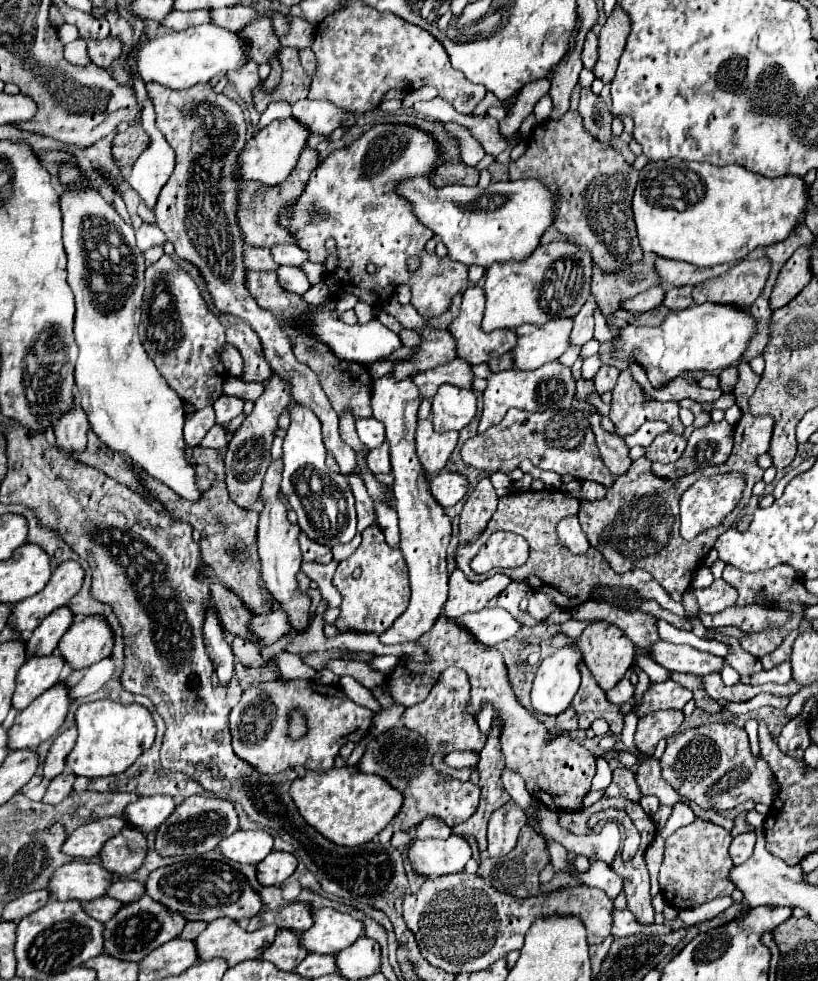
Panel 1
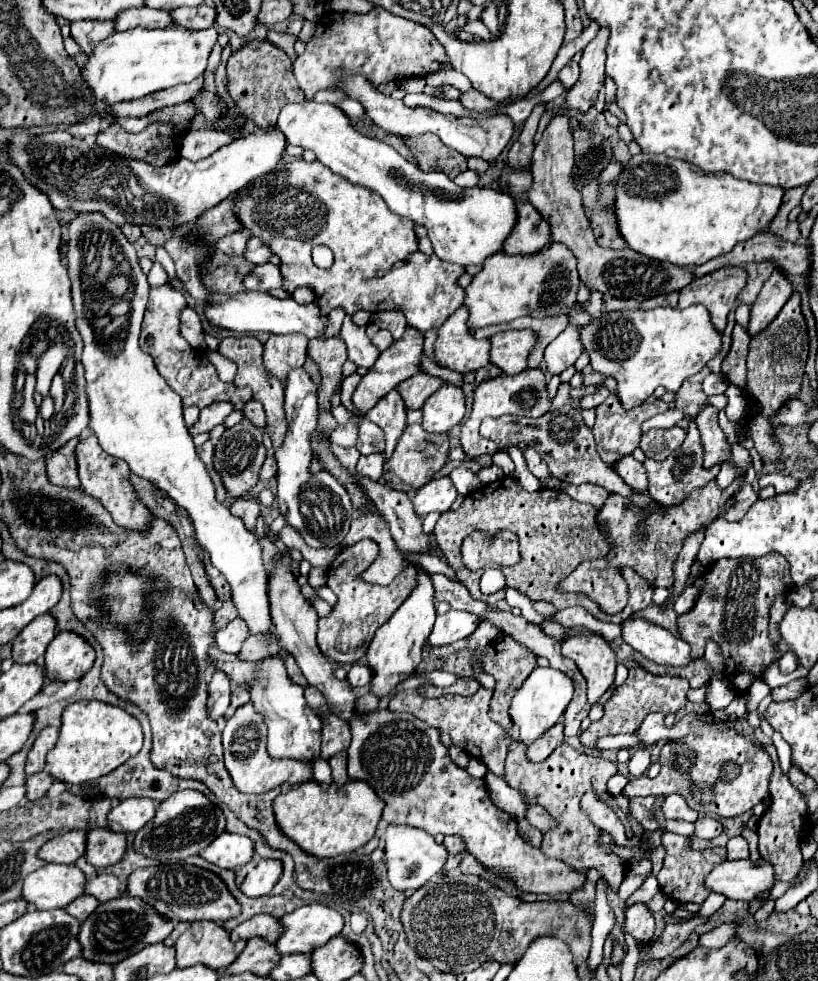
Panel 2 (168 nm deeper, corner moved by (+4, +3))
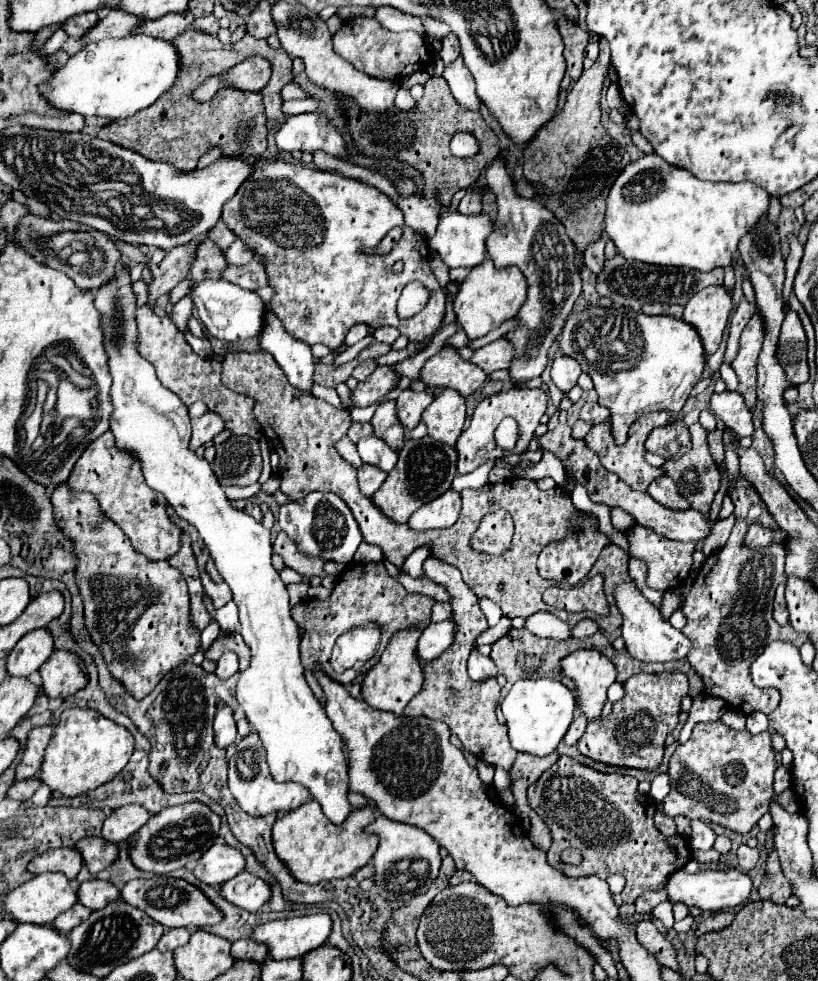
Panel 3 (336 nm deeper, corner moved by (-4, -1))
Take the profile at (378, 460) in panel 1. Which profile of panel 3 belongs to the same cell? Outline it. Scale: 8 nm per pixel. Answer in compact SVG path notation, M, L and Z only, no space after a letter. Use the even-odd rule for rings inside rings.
M362 464L358 468L358 488L366 498L372 498L372 494L384 484L386 474L378 466Z

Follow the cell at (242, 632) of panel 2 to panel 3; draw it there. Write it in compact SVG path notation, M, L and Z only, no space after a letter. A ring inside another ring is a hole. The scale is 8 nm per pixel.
M226 652L226 654L222 654L222 658L216 662L216 670L214 670L214 674L218 676L218 678L230 678L230 676L234 676L238 672L238 658L236 658L236 654L232 654L232 652Z

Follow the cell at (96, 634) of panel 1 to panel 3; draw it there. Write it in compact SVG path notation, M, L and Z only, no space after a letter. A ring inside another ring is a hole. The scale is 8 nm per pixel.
M54 650L40 666L42 692L48 698L68 698L86 686L88 678L80 668L80 658L66 650Z

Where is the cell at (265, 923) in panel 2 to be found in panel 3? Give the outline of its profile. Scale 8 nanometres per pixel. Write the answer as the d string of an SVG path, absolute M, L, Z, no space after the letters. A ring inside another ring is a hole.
M242 938L232 944L232 958L234 960L252 960L252 962L264 962L264 946L256 946L256 942L248 942L248 938Z

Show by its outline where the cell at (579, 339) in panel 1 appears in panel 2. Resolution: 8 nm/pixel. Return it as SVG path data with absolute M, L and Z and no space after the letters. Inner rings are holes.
M568 324L568 328L552 340L544 350L544 362L550 374L560 374L570 364L576 362L576 358L582 352L582 340L580 340L580 326Z

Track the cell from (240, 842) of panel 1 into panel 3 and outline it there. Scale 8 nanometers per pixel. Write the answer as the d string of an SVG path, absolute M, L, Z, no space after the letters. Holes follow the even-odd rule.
M214 844L202 854L194 868L194 876L204 884L224 884L244 870L244 856L228 844Z

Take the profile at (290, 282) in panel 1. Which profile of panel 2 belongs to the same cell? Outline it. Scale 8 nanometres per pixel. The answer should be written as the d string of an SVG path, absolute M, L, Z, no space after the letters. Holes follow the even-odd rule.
M268 262L268 264L256 266L248 276L244 276L244 286L248 290L270 292L272 288L282 288L284 286L284 276L282 276L278 266Z

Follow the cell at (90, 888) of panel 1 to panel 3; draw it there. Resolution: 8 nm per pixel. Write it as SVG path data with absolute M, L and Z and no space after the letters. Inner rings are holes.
M46 872L46 874L38 874L38 876L30 878L22 886L8 892L8 896L4 898L4 904L2 904L2 912L16 922L28 922L28 924L44 926L44 924L52 924L52 920L58 914L72 908L72 904L76 900L78 900L76 888L68 878L64 878L62 874L56 874L56 872Z

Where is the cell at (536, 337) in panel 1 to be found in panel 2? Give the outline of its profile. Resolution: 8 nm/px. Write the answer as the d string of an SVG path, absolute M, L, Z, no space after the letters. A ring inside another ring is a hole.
M506 330L492 336L490 362L504 374L518 374L528 366L528 356L536 348L538 334L534 330Z

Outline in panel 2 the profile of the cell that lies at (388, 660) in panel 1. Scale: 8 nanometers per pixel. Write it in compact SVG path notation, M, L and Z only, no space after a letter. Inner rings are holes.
M358 662L358 664L354 664L352 668L350 668L350 672L348 672L348 682L352 684L352 686L366 686L366 684L370 684L370 680L374 678L374 672L372 672L372 668L368 666L368 664L364 664L364 662Z

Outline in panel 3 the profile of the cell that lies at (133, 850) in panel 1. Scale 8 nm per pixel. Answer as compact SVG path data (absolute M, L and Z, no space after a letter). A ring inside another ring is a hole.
M98 836L82 838L74 844L74 848L82 854L82 860L92 876L96 876L100 870L108 868L116 860L116 854L118 854L116 844L102 842L102 838L98 838Z

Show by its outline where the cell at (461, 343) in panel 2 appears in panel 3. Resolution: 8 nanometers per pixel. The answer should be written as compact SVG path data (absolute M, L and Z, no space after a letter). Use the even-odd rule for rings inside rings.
M448 346L432 356L420 370L420 380L428 386L428 390L450 388L464 398L476 392L486 378L488 376L480 368L472 366L468 360L462 360L456 350Z

